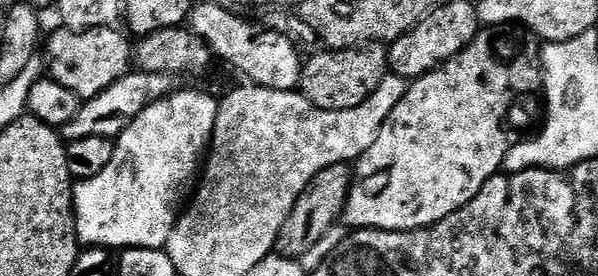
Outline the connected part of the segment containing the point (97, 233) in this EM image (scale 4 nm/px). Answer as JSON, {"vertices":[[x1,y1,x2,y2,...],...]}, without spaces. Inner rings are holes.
{"vertices":[[172,91,170,96,164,96,162,100,151,104,139,115,138,118,125,131,117,137,115,145,115,153,113,154,113,162,101,170,101,174,97,174,88,180,80,180,74,185,75,189,75,230,79,234,80,241,84,245,110,250,110,248,119,248,118,250,126,250,129,248,158,248,162,249,166,245,171,231,184,211,185,205,192,199,193,193,196,191,197,185,201,180,201,173,205,168,205,157,208,155,211,147,211,137,215,135,215,123,219,114,220,101,214,100,207,92,179,92]]}

